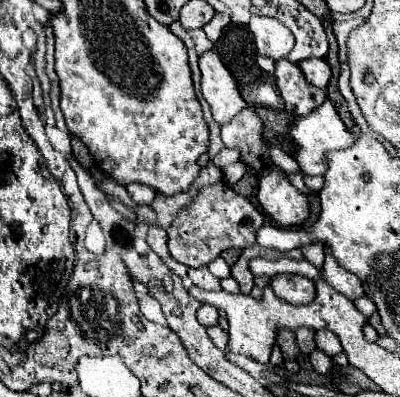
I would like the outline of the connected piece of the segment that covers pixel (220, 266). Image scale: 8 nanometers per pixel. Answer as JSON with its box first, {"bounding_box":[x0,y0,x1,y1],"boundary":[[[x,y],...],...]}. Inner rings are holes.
{"bounding_box":[207,257,231,279],"boundary":[[[223,257],[213,259],[213,261],[211,261],[207,267],[209,267],[209,271],[211,271],[213,275],[217,275],[217,277],[221,277],[221,279],[231,277],[231,267],[225,263],[225,259],[223,259]]]}

